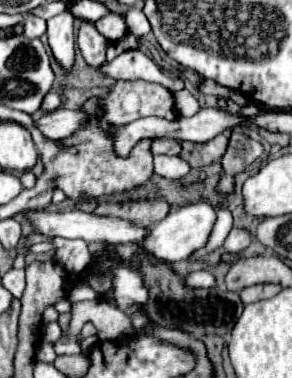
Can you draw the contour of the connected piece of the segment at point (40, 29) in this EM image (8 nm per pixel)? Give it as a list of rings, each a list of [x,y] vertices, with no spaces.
[[[28,16],[24,22],[24,36],[26,38],[40,38],[46,32],[46,20],[36,18],[36,16]]]

